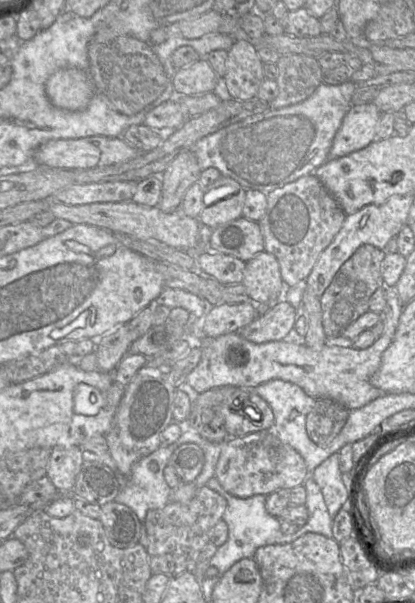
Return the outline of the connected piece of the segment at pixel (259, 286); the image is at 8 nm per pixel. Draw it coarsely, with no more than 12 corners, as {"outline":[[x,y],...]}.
{"outline":[[277,258],[246,262],[241,283],[254,304],[275,303],[286,290]]}

